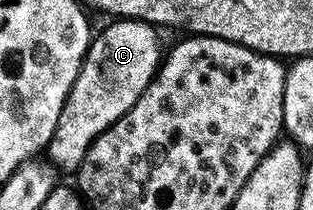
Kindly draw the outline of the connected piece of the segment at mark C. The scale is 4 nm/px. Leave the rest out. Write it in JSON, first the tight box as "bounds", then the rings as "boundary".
{"bounds":[49,19,161,172],"boundary":[[[120,19],[112,24],[112,27],[105,28],[100,35],[98,32],[92,38],[91,48],[85,57],[81,73],[77,77],[77,85],[73,85],[73,89],[69,93],[69,101],[65,101],[61,121],[57,121],[57,133],[49,148],[49,159],[60,172],[78,172],[91,146],[109,128],[117,125],[117,121],[121,121],[121,117],[125,117],[125,113],[129,113],[129,109],[133,109],[133,105],[137,105],[137,101],[141,101],[141,97],[154,83],[155,76],[159,74],[161,66],[160,32],[150,23],[139,23],[135,19]]]}

